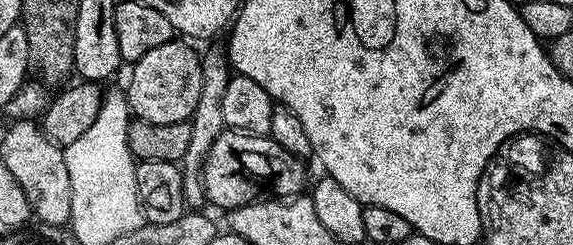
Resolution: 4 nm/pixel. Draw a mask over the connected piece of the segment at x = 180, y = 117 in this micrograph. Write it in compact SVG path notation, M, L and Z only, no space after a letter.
M172 40L160 44L132 65L125 93L127 107L138 121L177 124L193 116L197 100L201 100L201 58L186 46L186 41L183 42Z

